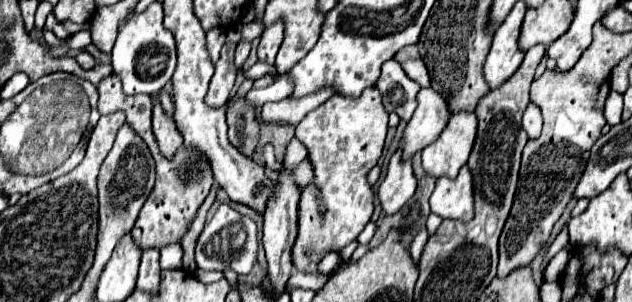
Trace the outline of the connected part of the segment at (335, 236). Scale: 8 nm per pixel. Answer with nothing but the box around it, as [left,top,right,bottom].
[292,88,388,272]

